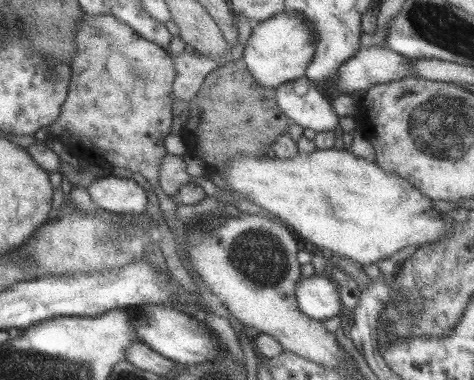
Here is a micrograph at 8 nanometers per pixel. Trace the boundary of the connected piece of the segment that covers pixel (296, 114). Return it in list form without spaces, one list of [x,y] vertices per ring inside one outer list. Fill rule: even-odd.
[[[307,77],[294,78],[275,88],[275,102],[292,123],[315,132],[333,131],[338,116],[331,102]]]

